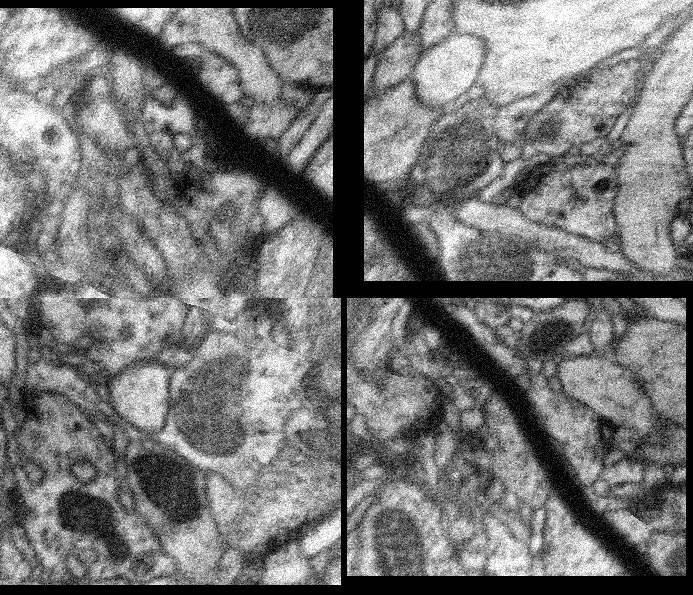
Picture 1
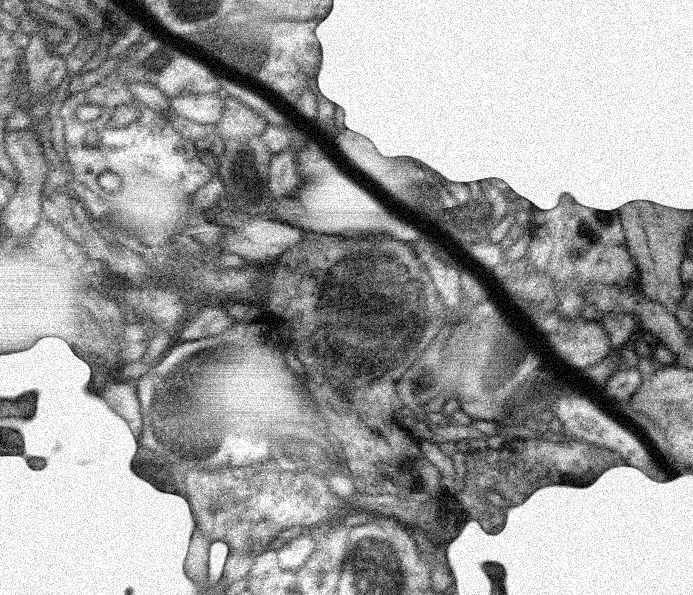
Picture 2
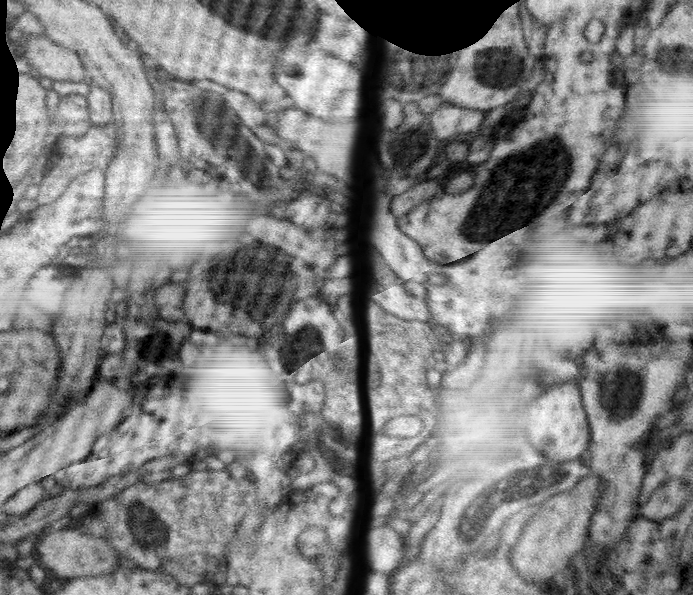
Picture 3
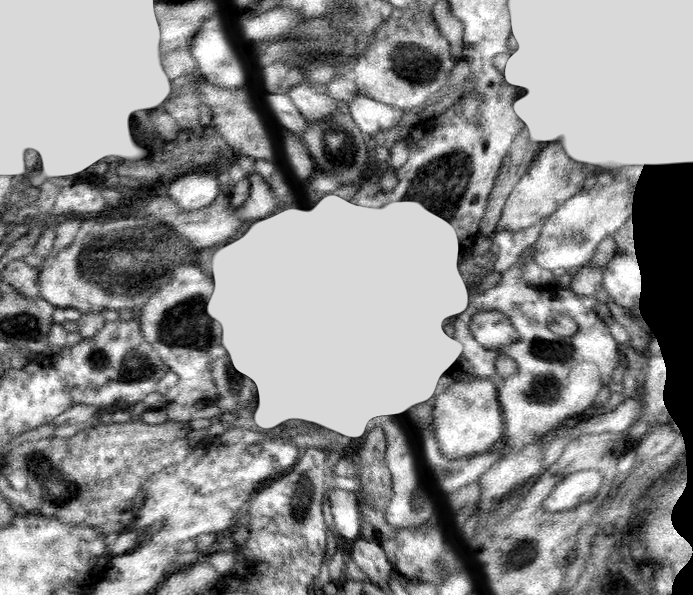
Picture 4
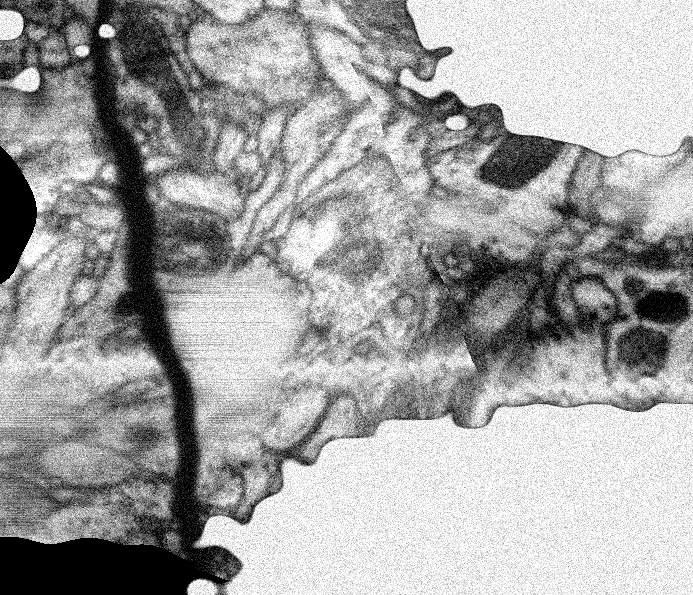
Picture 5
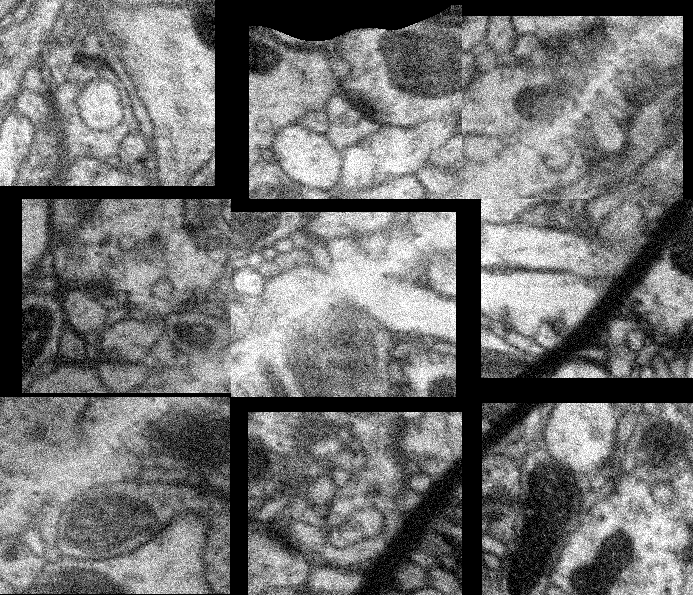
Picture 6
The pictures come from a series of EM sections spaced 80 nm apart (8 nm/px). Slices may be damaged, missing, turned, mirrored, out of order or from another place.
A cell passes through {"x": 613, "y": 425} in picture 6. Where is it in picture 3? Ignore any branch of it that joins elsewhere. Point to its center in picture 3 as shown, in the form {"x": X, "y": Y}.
{"x": 554, "y": 427}

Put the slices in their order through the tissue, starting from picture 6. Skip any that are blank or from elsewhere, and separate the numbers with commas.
6, 2, 1, 4, 3, 5

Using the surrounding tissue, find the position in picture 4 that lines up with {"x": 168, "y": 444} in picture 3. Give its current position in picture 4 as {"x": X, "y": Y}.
{"x": 72, "y": 401}

